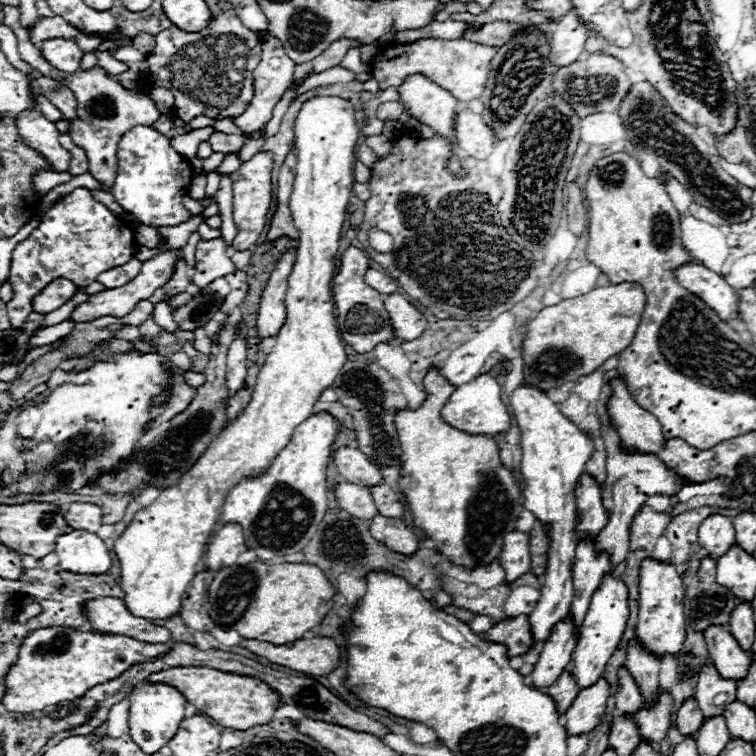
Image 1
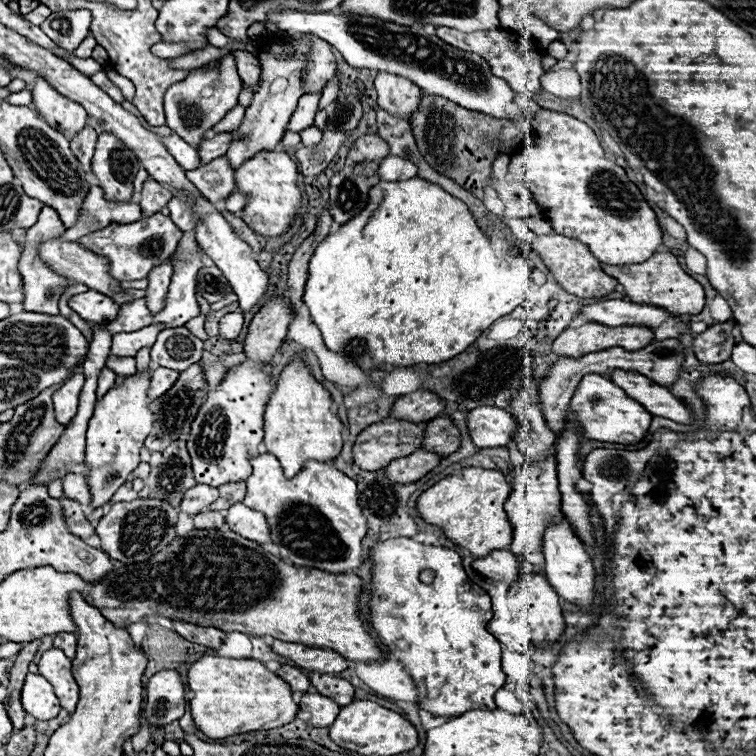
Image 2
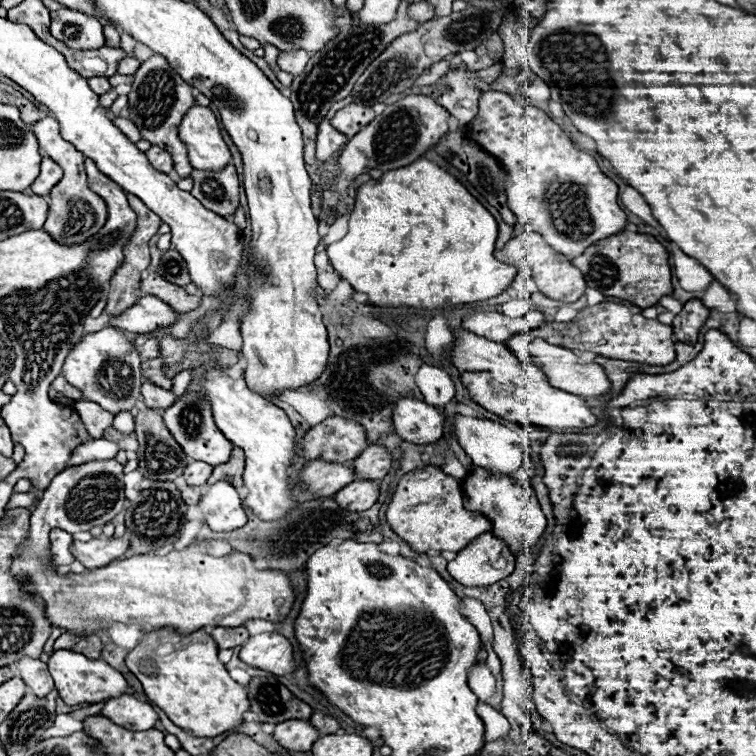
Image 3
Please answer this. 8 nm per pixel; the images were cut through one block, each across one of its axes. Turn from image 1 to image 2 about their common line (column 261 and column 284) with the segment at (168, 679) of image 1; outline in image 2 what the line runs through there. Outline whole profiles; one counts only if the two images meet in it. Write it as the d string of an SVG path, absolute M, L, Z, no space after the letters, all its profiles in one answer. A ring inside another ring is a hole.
M202 656L188 668L186 680L192 690L192 718L210 738L228 738L254 730L280 728L292 722L300 708L292 698L290 686L258 660Z

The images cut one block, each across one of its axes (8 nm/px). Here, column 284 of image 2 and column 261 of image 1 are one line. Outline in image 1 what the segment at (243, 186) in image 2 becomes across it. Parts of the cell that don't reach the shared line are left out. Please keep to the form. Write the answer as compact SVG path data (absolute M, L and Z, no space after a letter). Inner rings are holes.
M258 152L248 162L244 162L236 172L232 172L232 188L234 188L232 214L234 214L234 224L238 228L238 234L230 244L230 248L234 248L234 250L252 248L266 226L266 214L268 214L268 208L272 202L270 172L272 172L272 154L270 152Z

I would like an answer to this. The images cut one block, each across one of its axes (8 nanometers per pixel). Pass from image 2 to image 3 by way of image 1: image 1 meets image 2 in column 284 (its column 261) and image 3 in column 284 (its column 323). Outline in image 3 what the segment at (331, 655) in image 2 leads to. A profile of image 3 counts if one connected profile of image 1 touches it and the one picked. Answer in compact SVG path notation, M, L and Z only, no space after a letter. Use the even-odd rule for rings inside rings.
M262 632L250 636L246 646L240 650L240 660L248 666L262 668L276 676L292 674L298 666L294 662L294 648L282 634Z

